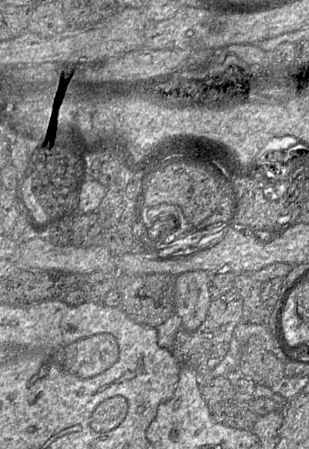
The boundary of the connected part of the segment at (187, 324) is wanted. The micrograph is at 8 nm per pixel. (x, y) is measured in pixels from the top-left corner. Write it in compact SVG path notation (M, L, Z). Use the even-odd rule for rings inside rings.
M188 271L175 277L175 313L182 320L183 329L195 331L203 323L212 299L209 273Z

